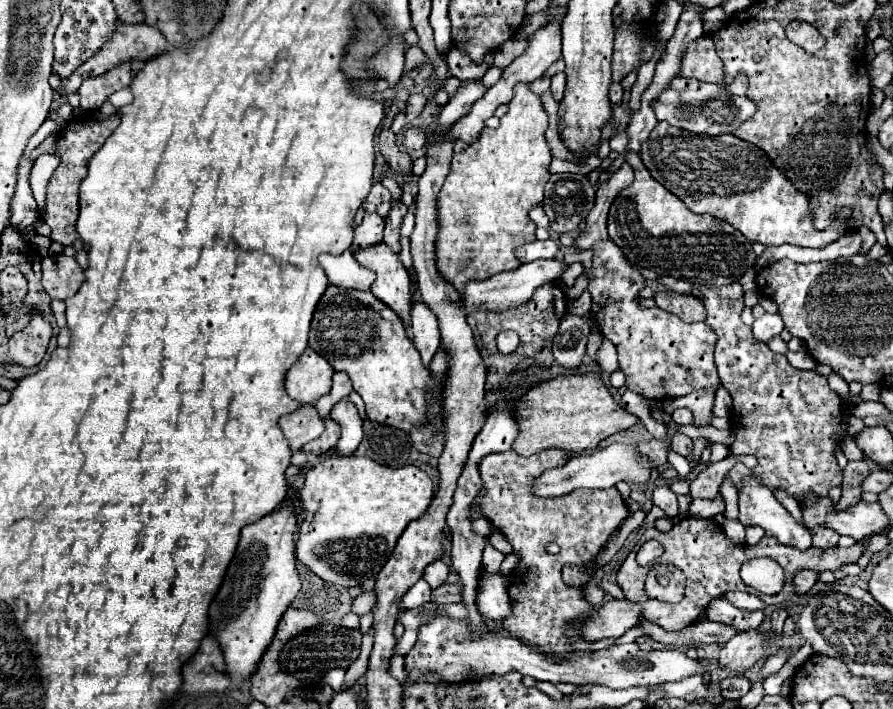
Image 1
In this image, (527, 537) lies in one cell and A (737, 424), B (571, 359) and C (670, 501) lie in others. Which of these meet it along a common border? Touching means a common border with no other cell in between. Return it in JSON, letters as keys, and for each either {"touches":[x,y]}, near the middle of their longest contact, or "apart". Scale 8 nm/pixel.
{"A":"apart","B":"apart","C":"apart"}

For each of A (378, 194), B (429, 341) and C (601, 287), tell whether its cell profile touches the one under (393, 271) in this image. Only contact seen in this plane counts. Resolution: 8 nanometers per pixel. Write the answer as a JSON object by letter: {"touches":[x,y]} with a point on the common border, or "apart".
{"A":"apart","B":{"touches":[410,317]},"C":"apart"}

